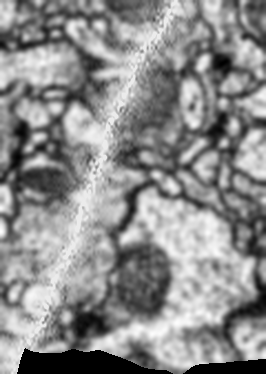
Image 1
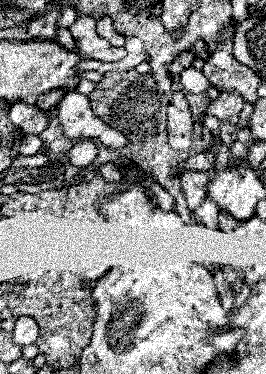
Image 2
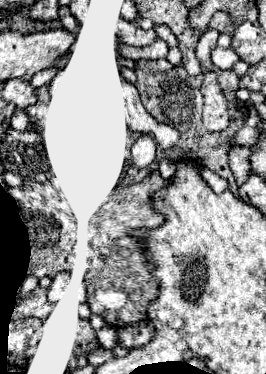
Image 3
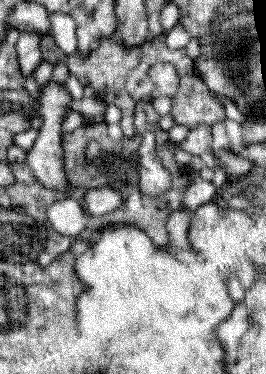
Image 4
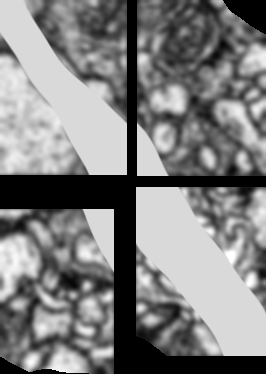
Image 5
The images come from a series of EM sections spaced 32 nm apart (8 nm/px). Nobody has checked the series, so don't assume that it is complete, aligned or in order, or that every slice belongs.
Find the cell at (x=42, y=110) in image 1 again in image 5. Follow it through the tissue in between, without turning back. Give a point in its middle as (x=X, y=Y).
(x=258, y=56)

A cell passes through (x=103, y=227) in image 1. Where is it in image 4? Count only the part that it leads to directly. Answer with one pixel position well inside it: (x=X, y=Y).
(x=19, y=308)

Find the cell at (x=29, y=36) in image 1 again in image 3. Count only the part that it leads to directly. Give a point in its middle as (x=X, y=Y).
(x=47, y=9)

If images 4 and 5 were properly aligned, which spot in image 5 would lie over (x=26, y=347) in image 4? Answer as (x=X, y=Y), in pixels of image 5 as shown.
(x=63, y=1)

